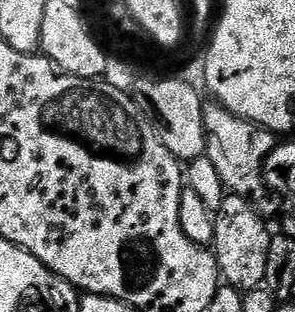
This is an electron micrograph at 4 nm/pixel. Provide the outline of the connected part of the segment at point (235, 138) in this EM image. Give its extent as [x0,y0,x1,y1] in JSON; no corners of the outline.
[203,103,279,203]

